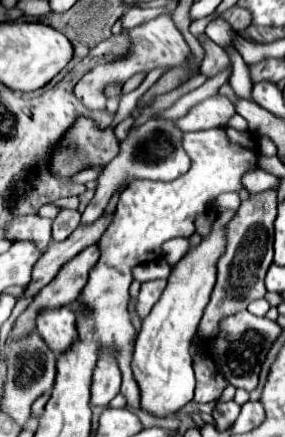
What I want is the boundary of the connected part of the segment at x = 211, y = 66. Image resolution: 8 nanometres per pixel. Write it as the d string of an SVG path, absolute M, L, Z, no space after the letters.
M206 38L206 40L202 42L202 48L204 48L204 60L202 60L202 64L200 64L200 70L206 74L206 78L210 78L210 76L218 74L218 72L228 64L228 56L226 56L226 52L224 52L218 44L214 44L210 38Z

